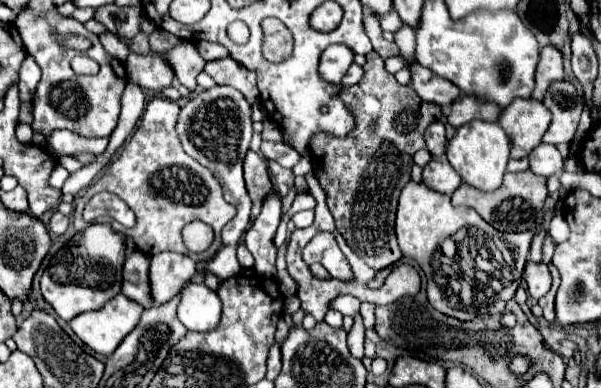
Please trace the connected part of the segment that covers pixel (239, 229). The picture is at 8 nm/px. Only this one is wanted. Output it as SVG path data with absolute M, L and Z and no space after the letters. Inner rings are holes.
M215 85L199 93L181 109L177 133L187 155L191 155L195 161L205 165L219 179L225 199L229 203L235 203L237 207L235 219L223 227L223 247L217 251L217 255L211 261L201 265L199 273L215 273L221 279L237 277L241 273L241 265L237 263L235 249L249 227L249 215L251 215L251 199L243 181L243 159L245 153L249 151L249 141L253 135L251 105L243 99L243 95L239 95L239 91L227 85Z

